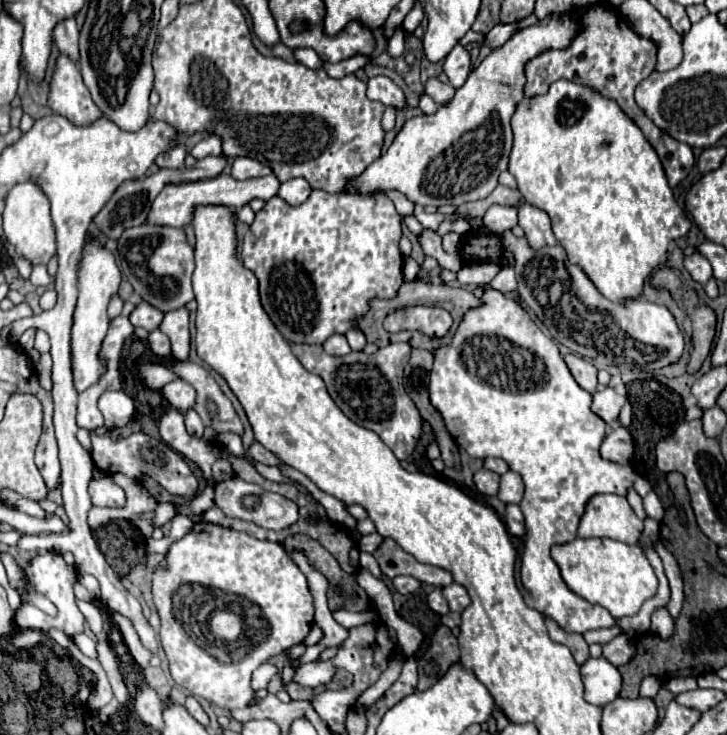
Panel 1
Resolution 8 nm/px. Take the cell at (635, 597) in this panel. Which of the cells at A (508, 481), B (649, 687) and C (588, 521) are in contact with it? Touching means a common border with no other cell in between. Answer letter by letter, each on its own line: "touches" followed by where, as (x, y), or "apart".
A: apart
B: apart
C: touches (608, 538)

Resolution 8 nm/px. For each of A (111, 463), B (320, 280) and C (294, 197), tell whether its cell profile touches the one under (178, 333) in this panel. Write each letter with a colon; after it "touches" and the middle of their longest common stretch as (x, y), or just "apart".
A: apart
B: apart
C: apart

